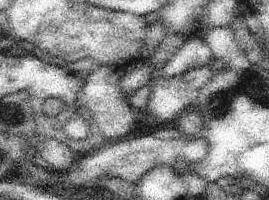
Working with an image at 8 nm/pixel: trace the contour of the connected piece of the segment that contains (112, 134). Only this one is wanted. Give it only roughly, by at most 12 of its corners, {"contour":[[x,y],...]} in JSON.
{"contour":[[96,68],[76,96],[102,138],[116,142],[134,130],[120,92],[124,68]]}

